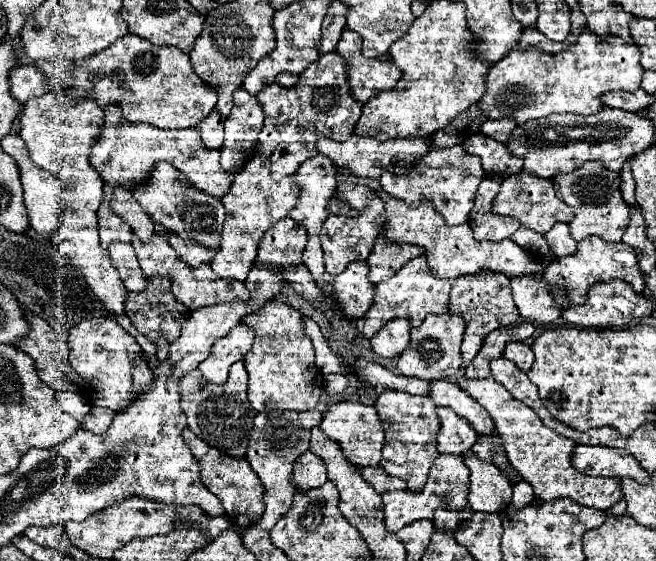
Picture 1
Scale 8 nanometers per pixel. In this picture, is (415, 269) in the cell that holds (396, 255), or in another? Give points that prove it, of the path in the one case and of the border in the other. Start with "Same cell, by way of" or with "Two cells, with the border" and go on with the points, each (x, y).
Two cells, with the border (375, 285), (391, 278), (410, 260), (425, 255)

